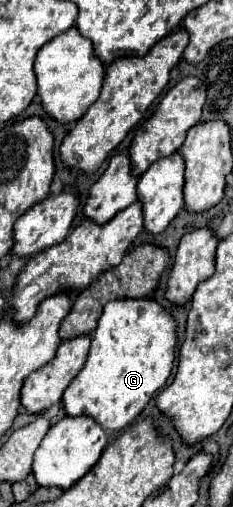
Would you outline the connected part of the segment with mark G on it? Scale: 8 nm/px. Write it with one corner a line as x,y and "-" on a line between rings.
153,297
117,299
103,307
91,339
87,363
65,389
63,405
67,415
91,415
105,431
121,431
167,383
175,361
177,321

